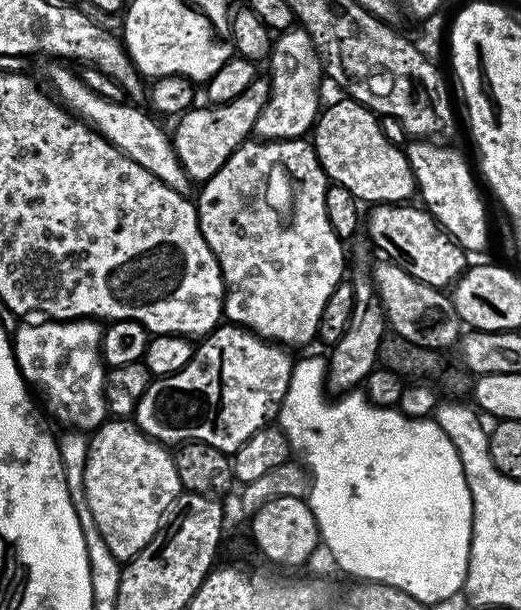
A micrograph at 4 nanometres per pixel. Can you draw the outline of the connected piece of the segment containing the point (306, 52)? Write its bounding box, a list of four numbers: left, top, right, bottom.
[258,27,322,138]

